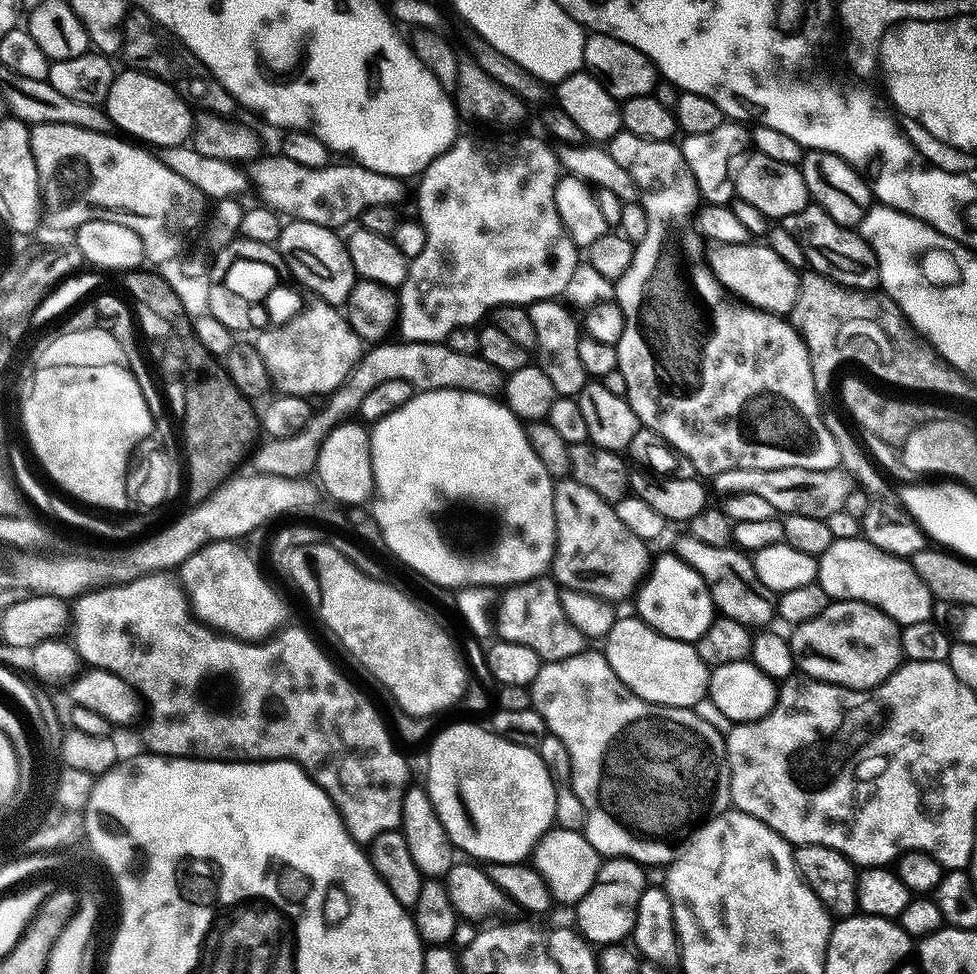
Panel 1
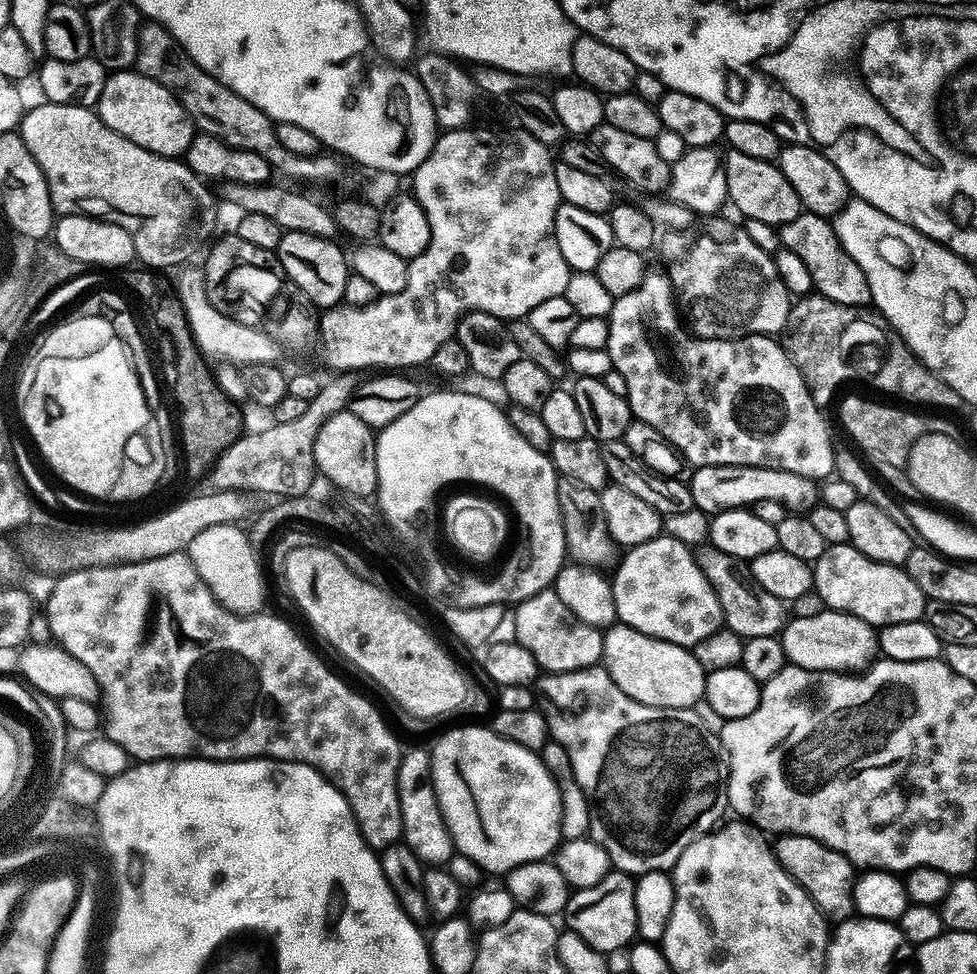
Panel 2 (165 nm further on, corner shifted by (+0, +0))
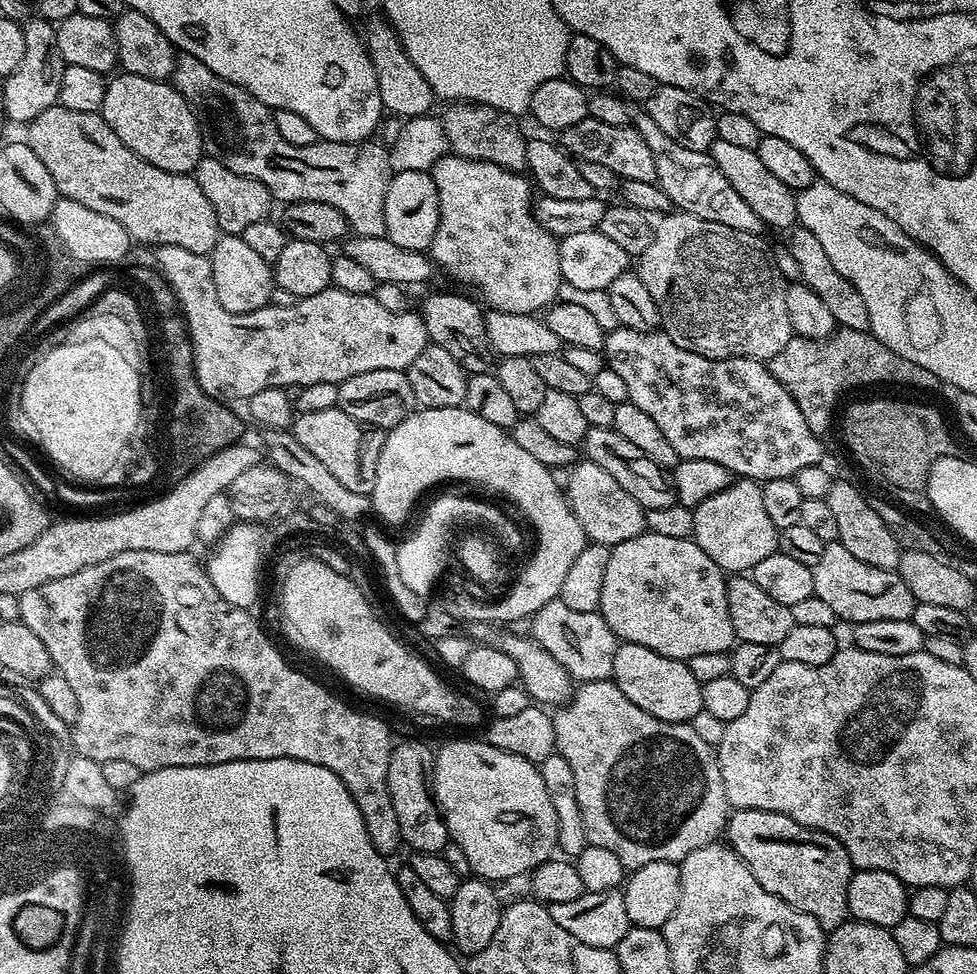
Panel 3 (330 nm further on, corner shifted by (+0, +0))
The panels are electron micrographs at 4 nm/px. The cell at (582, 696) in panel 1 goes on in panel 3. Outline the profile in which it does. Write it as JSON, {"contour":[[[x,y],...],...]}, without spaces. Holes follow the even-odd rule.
{"contour":[[[586,680],[583,681],[569,696],[567,704],[557,707],[552,716],[554,722],[554,734],[556,735],[556,752],[566,762],[570,762],[570,770],[574,770],[574,790],[578,794],[578,806],[582,810],[582,822],[586,826],[586,838],[589,844],[602,846],[602,850],[610,850],[618,862],[624,864],[625,869],[635,870],[646,866],[646,862],[658,862],[665,860],[671,864],[685,860],[691,852],[702,846],[713,843],[716,836],[725,831],[726,823],[730,815],[726,790],[722,786],[722,770],[718,766],[715,747],[699,732],[692,728],[691,723],[679,724],[678,722],[662,722],[662,718],[654,718],[654,714],[646,714],[622,690],[618,690],[615,680]]]}

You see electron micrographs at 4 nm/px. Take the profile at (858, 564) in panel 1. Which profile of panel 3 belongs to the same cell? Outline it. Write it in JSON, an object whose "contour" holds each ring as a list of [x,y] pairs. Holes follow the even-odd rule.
{"contour":[[[839,542],[824,546],[818,564],[812,568],[812,577],[814,578],[814,594],[826,602],[841,621],[848,620],[849,625],[878,622],[882,618],[911,620],[918,608],[916,600],[910,594],[910,586],[902,582],[899,574],[891,568],[870,566],[854,558],[854,554],[850,554],[850,550],[846,550],[846,546],[842,546]]]}

